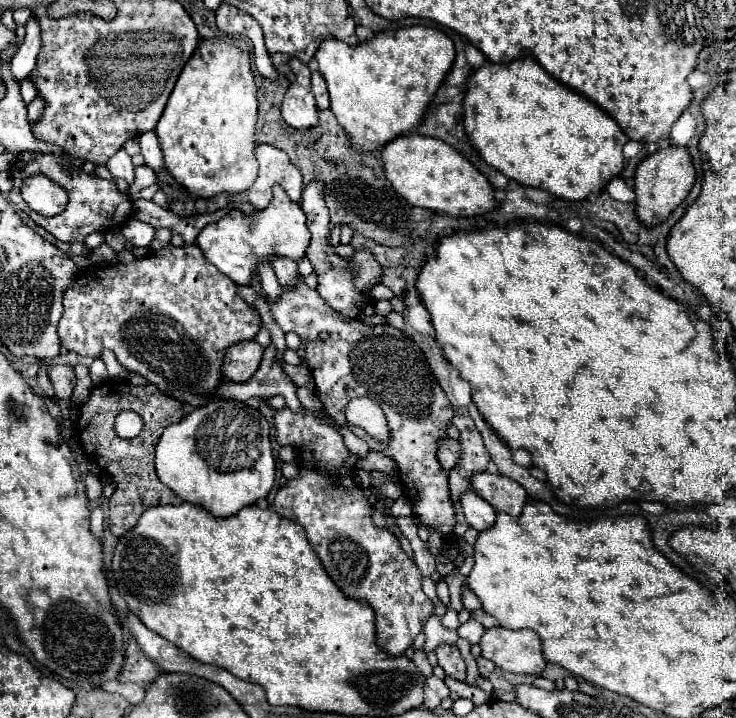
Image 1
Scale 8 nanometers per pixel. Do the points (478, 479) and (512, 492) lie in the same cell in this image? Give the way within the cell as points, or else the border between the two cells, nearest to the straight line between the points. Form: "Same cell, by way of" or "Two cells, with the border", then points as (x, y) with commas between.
Same cell, by way of (506, 483)

